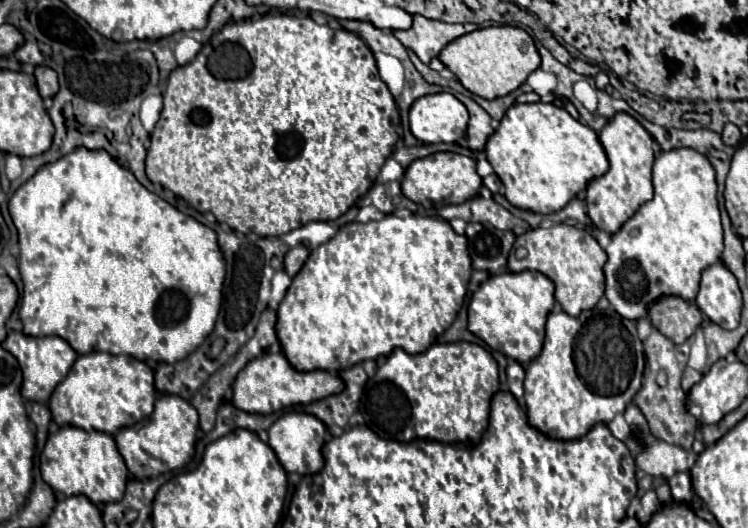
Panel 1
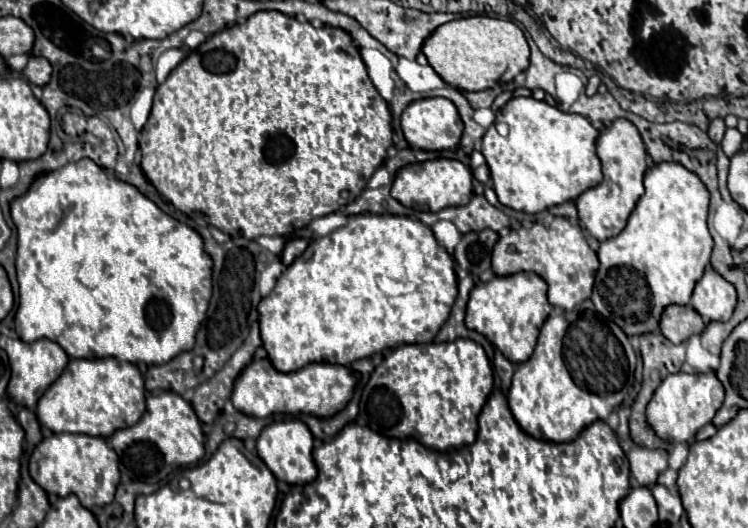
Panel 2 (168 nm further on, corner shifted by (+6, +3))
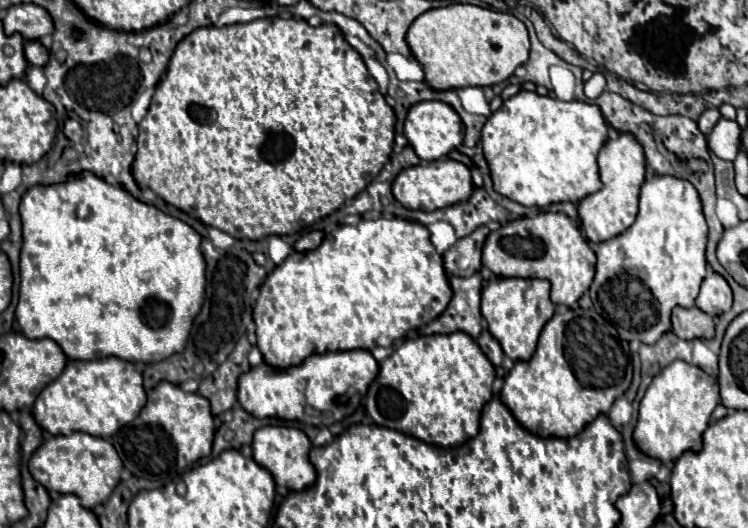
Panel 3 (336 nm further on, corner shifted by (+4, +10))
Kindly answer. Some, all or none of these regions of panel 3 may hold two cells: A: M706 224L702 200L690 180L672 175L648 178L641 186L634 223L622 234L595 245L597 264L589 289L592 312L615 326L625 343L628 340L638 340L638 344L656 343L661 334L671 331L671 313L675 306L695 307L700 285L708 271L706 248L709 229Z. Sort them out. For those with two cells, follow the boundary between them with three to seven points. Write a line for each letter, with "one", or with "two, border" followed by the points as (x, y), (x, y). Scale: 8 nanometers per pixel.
A: one

